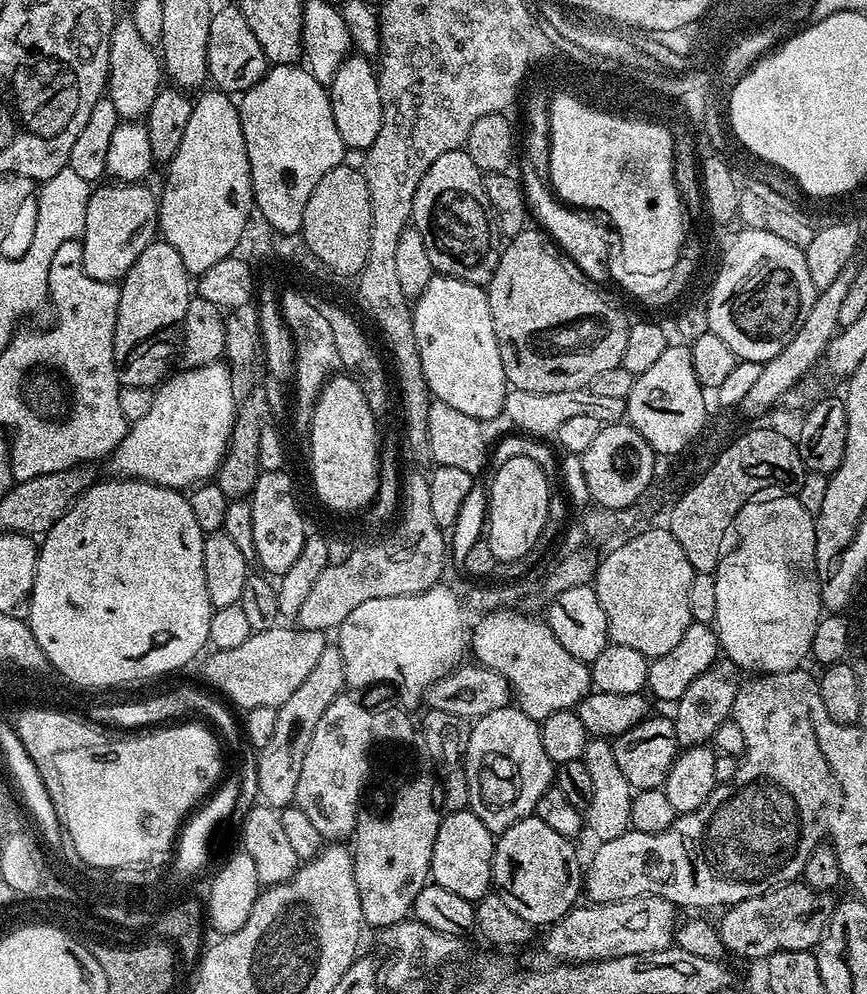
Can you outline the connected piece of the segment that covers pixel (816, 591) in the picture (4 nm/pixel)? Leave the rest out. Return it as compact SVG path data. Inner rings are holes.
M768 494L763 498L753 498L745 502L742 510L734 514L734 522L730 522L728 535L724 537L724 545L720 551L720 561L715 570L716 592L718 597L718 614L716 615L716 636L720 640L721 653L734 661L745 673L763 674L765 672L791 672L799 669L805 659L809 659L812 651L814 630L822 615L820 602L820 581L816 579L816 522L813 513L805 510L802 502L792 494Z

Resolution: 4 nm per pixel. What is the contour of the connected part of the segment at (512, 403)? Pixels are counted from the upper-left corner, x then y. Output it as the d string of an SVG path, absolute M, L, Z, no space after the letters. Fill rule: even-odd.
M588 387L578 390L558 390L554 394L534 394L526 390L512 388L504 400L503 415L513 424L513 429L537 438L555 437L558 426L570 418L586 414L590 418L598 418L598 422L605 424L618 424L625 419L626 401L622 398L613 398L594 394Z

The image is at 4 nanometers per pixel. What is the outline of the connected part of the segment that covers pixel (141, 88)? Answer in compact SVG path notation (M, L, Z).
M121 15L110 34L106 89L106 98L114 102L114 110L118 110L121 121L139 121L147 117L150 106L154 106L154 98L162 87L160 76L162 80L162 60L157 49L148 45L142 34L138 34L138 26L134 26L131 15Z

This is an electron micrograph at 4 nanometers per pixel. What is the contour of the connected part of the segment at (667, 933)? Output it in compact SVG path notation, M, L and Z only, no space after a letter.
M639 896L626 898L620 902L606 902L605 904L581 903L556 921L547 929L544 936L544 952L556 962L570 964L589 964L595 960L606 958L626 958L626 954L650 954L654 950L673 947L674 933L678 923L678 909L666 898L657 896Z

